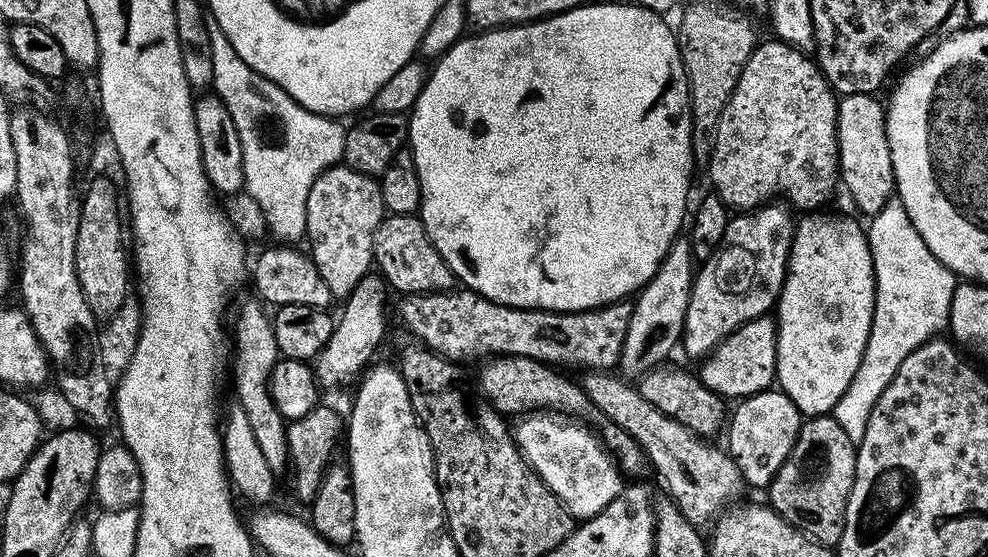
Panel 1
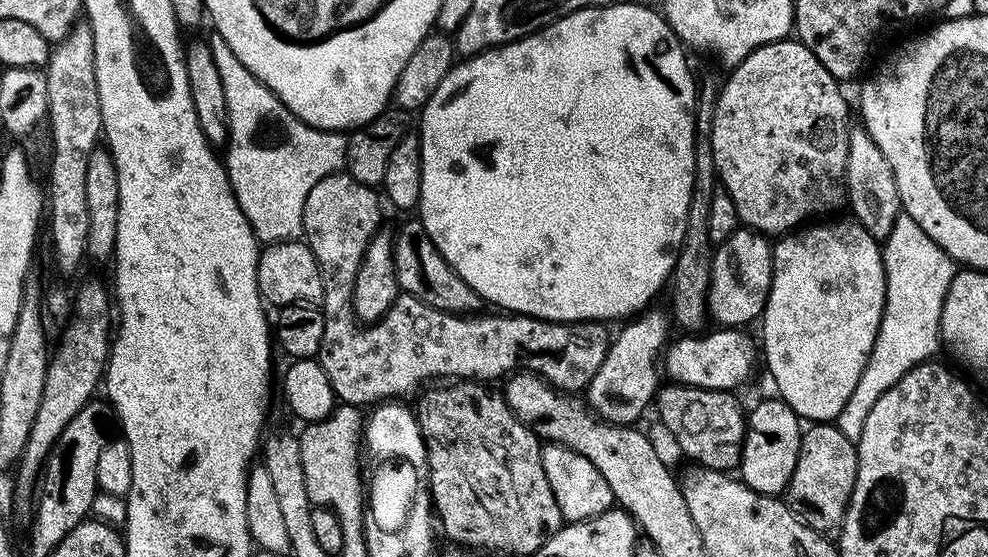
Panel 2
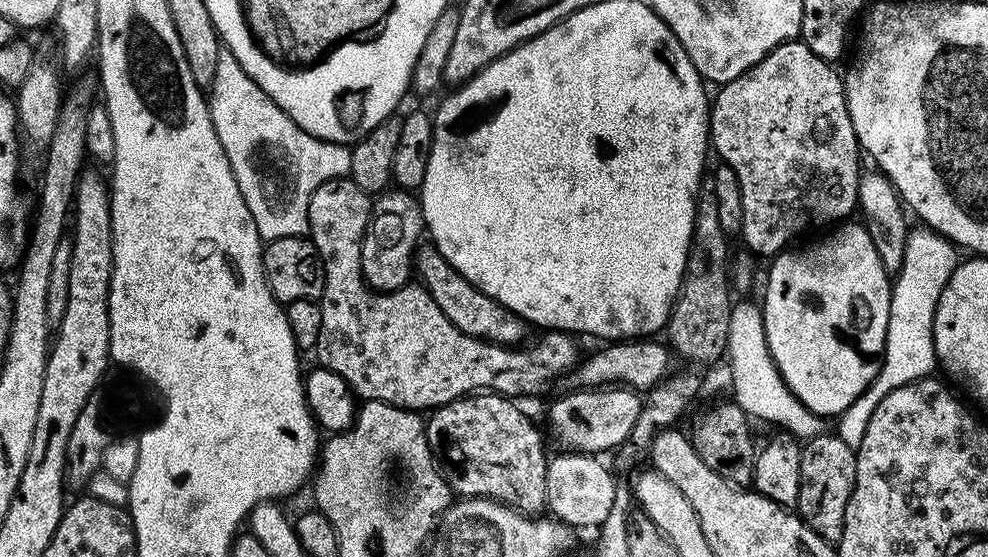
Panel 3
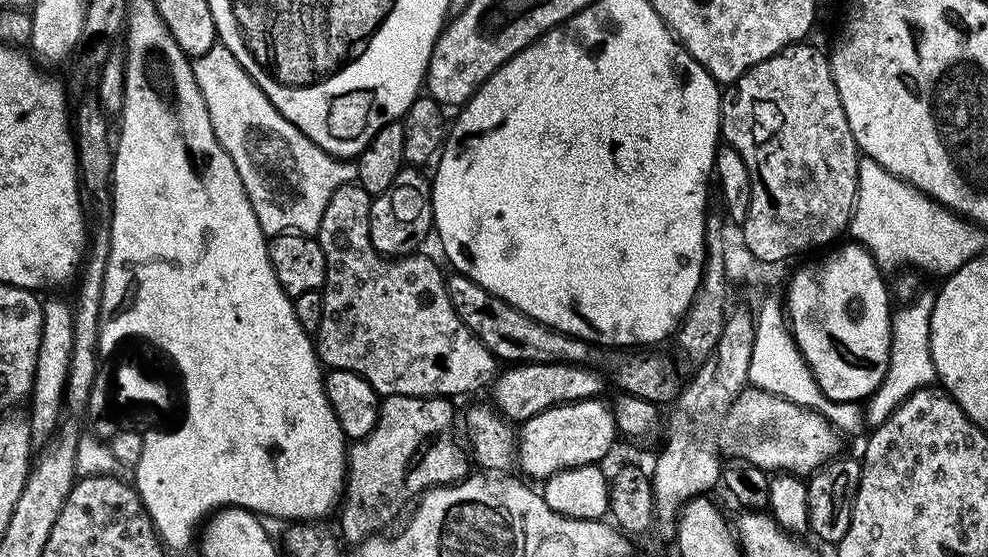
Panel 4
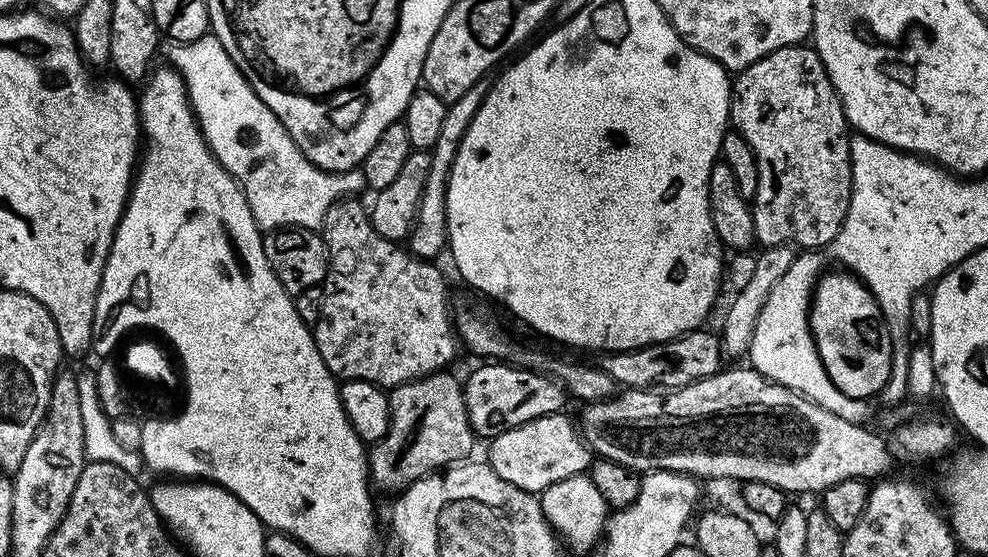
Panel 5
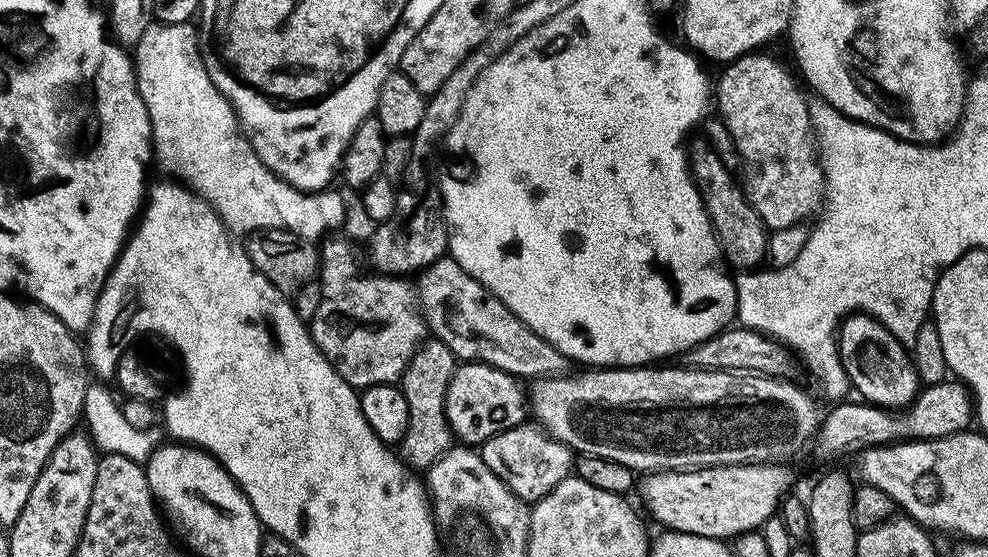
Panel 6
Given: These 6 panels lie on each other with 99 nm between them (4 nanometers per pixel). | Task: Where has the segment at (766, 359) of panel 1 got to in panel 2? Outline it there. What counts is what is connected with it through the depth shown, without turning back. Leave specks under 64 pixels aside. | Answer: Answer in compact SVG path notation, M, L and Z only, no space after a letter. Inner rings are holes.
M724 326L720 332L708 332L703 334L684 334L681 340L673 339L664 349L662 357L662 372L673 384L685 384L691 388L705 388L715 392L732 392L740 388L756 372L756 360L758 364L758 344L747 336L745 329L740 326Z

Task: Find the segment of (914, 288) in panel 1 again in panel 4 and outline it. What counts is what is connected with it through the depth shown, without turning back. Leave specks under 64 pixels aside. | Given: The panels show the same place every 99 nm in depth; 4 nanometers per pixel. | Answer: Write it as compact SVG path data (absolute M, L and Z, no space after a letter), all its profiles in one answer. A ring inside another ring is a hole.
M924 290L916 299L895 309L892 318L892 346L888 370L883 382L872 393L863 409L864 422L869 429L877 428L911 393L935 383L936 367L933 365L930 346L930 318L935 301L935 295L931 291L928 293Z

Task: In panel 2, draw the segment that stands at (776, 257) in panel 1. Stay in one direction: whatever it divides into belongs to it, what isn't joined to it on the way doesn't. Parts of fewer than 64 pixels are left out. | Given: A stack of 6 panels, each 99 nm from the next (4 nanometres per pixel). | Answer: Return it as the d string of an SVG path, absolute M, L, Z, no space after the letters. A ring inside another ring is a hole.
M741 227L726 242L722 242L712 254L712 273L708 291L708 314L720 326L748 326L751 320L759 321L764 315L764 307L772 285L772 244L769 237Z

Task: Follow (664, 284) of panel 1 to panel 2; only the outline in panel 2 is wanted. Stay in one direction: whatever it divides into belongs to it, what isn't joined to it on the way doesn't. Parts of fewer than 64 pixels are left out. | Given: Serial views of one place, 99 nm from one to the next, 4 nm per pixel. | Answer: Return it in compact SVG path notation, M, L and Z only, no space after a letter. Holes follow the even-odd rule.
M657 306L645 309L644 312L639 313L636 317L633 317L630 321L627 321L622 327L624 327L616 337L613 337L613 340L609 343L608 353L606 354L606 358L602 362L602 366L598 370L598 374L594 374L594 378L591 382L588 383L586 389L586 403L591 409L591 411L595 412L597 416L600 417L601 420L604 421L605 424L622 424L625 426L632 426L637 423L636 419L639 418L640 415L643 414L644 411L649 411L650 405L653 403L654 397L661 387L662 384L662 357L664 354L665 346L669 341L670 335L668 336L670 330L672 331L672 322L669 316L669 313L664 309L664 311L656 308Z

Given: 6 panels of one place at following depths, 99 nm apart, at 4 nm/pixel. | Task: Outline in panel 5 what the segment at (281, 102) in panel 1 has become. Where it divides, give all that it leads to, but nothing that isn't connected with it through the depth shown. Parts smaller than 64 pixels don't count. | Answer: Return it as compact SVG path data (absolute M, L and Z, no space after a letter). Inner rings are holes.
M214 34L198 38L185 44L173 43L168 52L167 63L176 69L184 80L188 91L188 101L196 121L200 124L202 134L216 156L216 160L229 172L244 192L246 202L256 219L256 225L261 230L269 228L286 228L299 226L301 228L319 229L326 218L326 210L338 200L355 197L356 192L365 191L368 183L360 168L352 168L349 172L323 172L314 162L310 162L302 154L302 150L290 138L282 122L258 98L258 94L250 86L250 82L238 70L238 66L226 54L226 46Z

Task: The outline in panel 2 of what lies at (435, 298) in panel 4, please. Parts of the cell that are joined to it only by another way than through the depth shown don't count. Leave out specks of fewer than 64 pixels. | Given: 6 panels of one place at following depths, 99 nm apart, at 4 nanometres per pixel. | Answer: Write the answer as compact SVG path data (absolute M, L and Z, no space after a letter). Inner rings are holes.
M341 170L322 178L318 186L314 186L310 194L306 194L306 206L302 210L302 236L318 262L318 270L324 283L324 329L318 359L322 370L326 370L326 378L330 378L330 386L334 386L337 401L357 406L375 406L381 402L396 402L401 398L408 398L404 396L411 392L419 393L429 382L439 381L436 380L439 376L456 376L452 378L460 382L492 382L488 380L499 381L521 370L536 373L565 394L580 394L587 389L594 374L598 374L610 343L610 333L604 329L607 327L598 320L563 324L557 320L539 320L519 314L484 316L485 314L439 312L437 308L431 308L418 298L402 294L383 318L375 324L362 326L352 308L352 287L366 246L381 227L380 204L382 205L381 197L373 185L358 182L347 171Z

